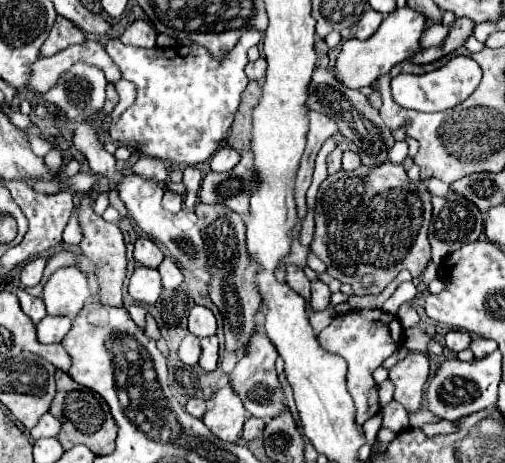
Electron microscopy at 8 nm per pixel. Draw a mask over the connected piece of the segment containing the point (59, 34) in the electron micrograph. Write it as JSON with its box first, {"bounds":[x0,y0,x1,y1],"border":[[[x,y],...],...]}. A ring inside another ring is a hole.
{"bounds":[39,16,85,56],"border":[[[57,16],[53,30],[51,30],[49,38],[43,42],[39,54],[41,56],[53,56],[53,54],[65,50],[67,46],[83,44],[83,42],[85,42],[85,34],[73,22],[63,18],[63,16]]]}

